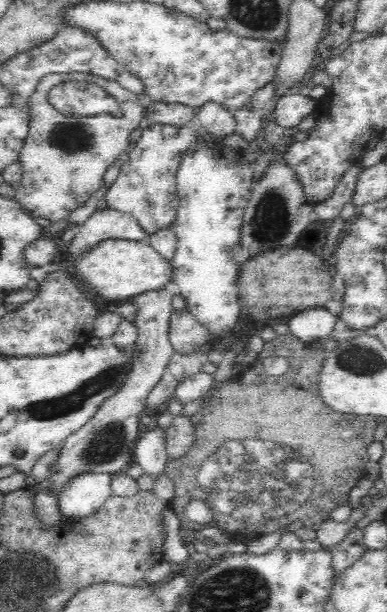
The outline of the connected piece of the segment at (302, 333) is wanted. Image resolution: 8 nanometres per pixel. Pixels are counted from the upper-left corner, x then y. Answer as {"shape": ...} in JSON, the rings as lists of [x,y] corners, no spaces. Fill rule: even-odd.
{"shape":[[[325,307],[312,308],[288,321],[290,333],[302,342],[323,341],[331,336],[338,317]]]}

